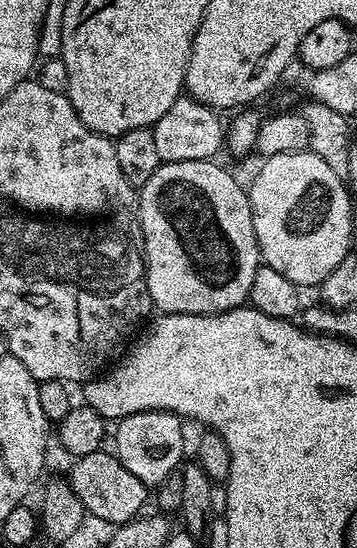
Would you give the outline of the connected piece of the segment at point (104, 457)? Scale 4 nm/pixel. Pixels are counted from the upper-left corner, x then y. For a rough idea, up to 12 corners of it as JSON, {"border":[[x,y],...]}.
{"border":[[107,450],[74,461],[84,513],[110,526],[144,511],[148,485]]}

